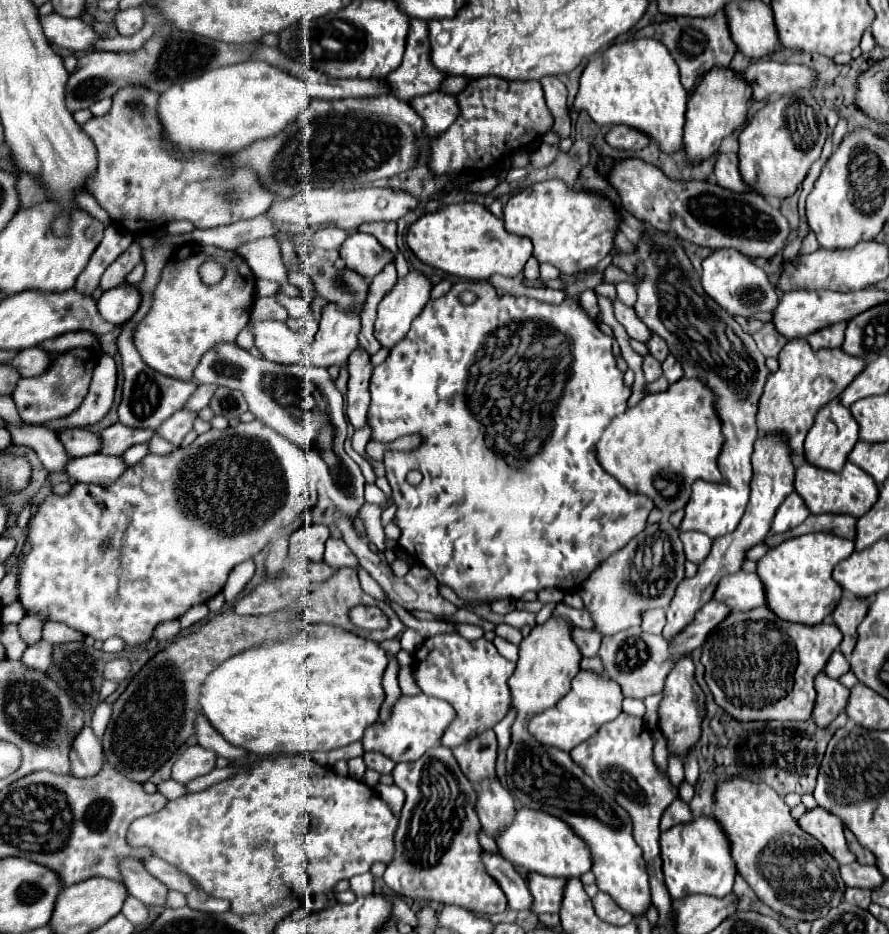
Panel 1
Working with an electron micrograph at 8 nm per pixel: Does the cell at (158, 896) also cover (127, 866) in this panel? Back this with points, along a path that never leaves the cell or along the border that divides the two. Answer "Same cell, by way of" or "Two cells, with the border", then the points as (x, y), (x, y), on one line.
Same cell, by way of (142, 873)

